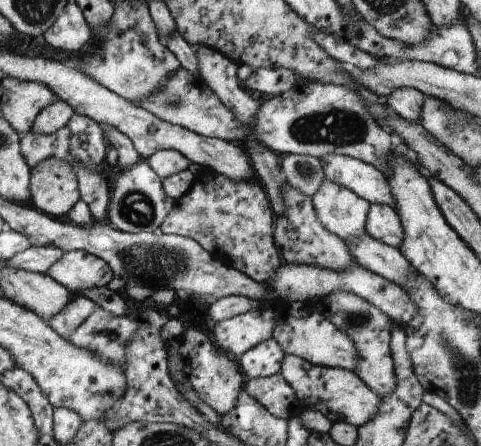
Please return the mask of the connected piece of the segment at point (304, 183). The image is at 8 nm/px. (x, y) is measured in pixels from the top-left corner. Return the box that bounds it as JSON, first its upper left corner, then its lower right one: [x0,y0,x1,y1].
[281,155,326,197]

